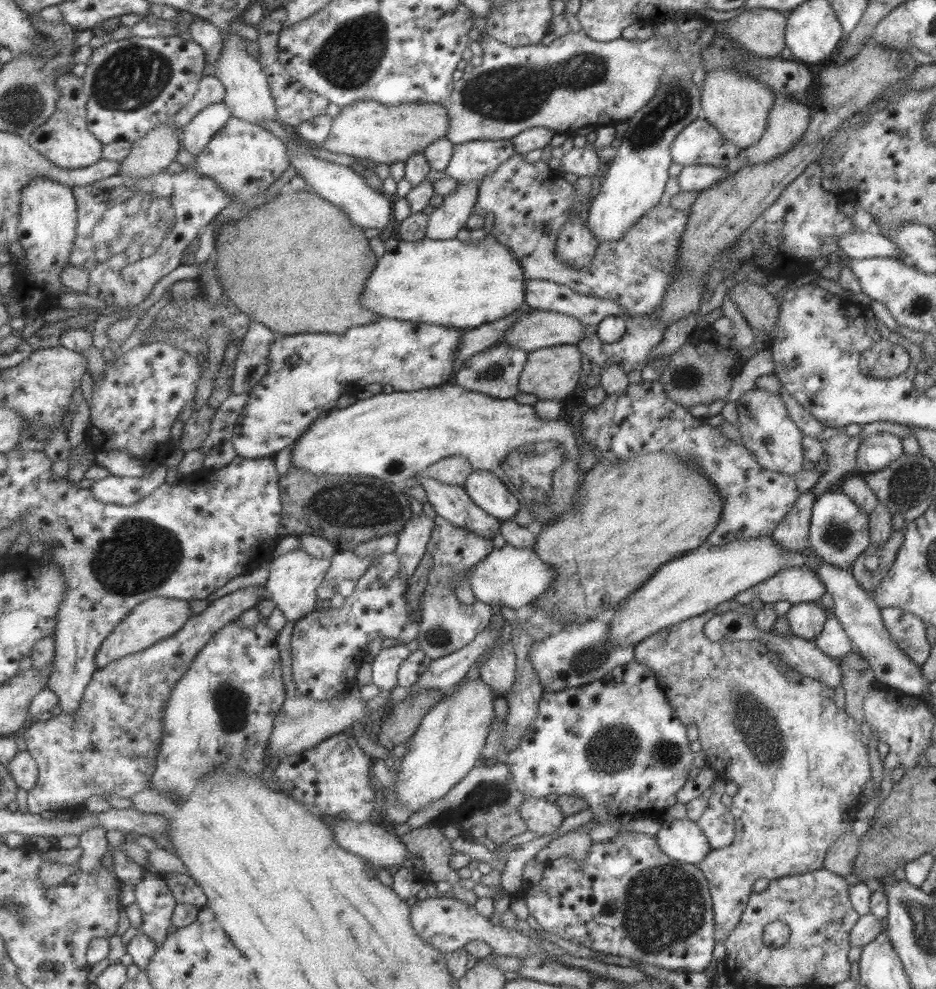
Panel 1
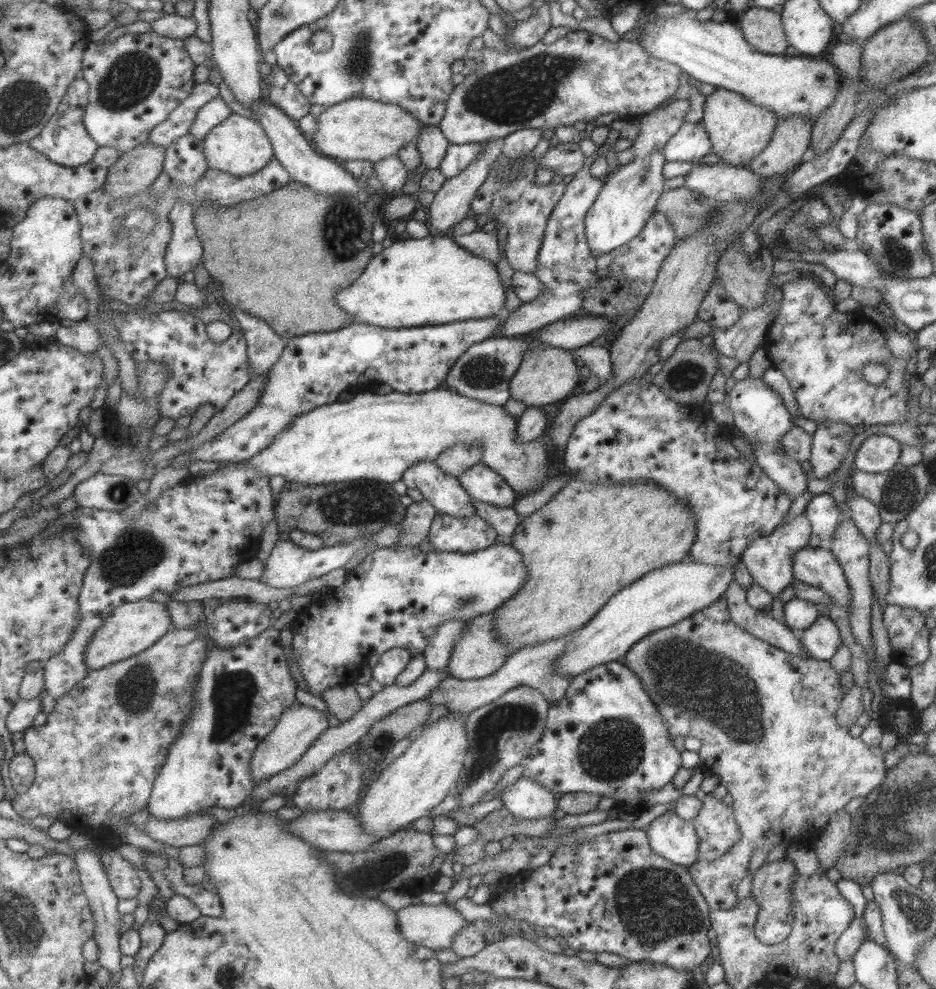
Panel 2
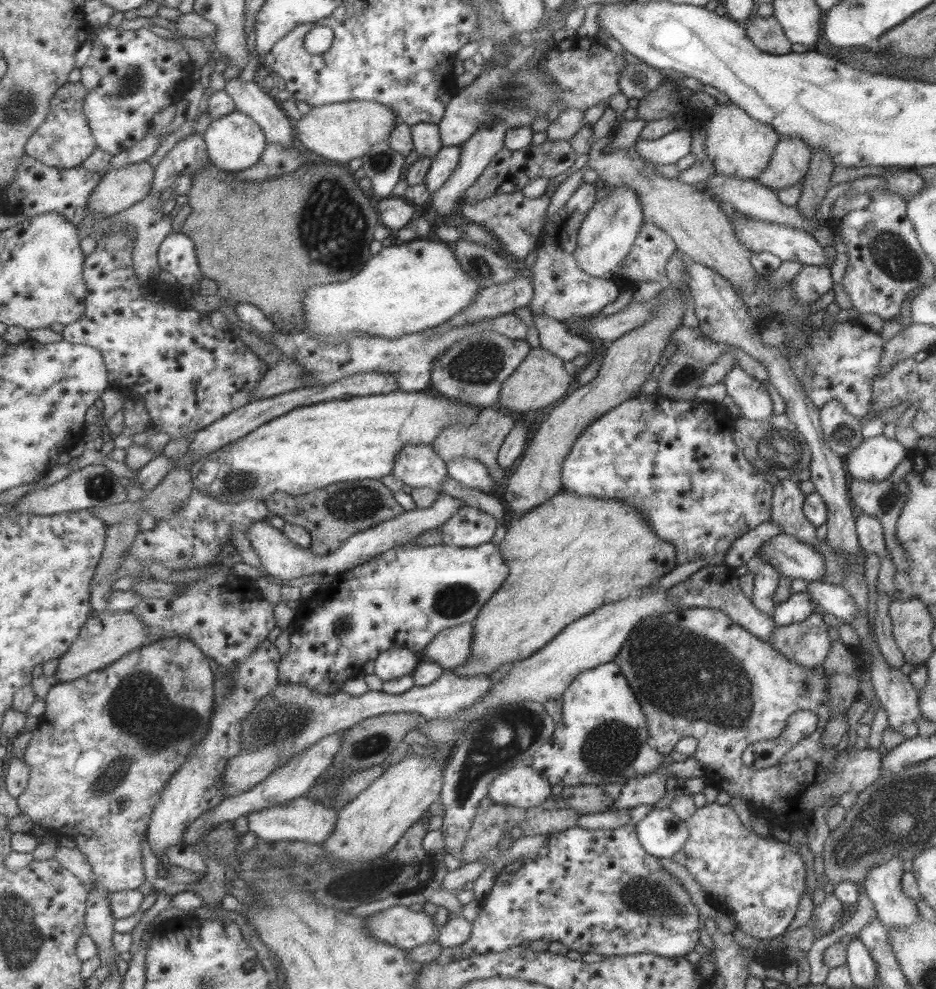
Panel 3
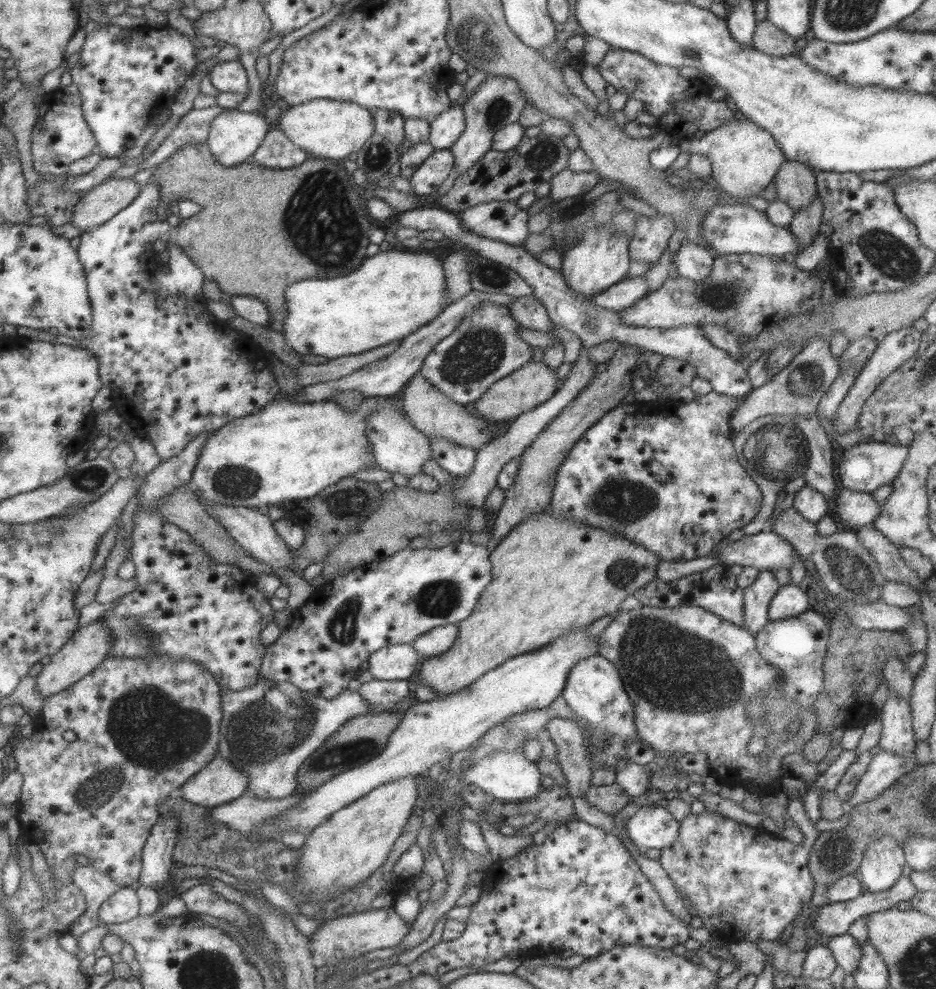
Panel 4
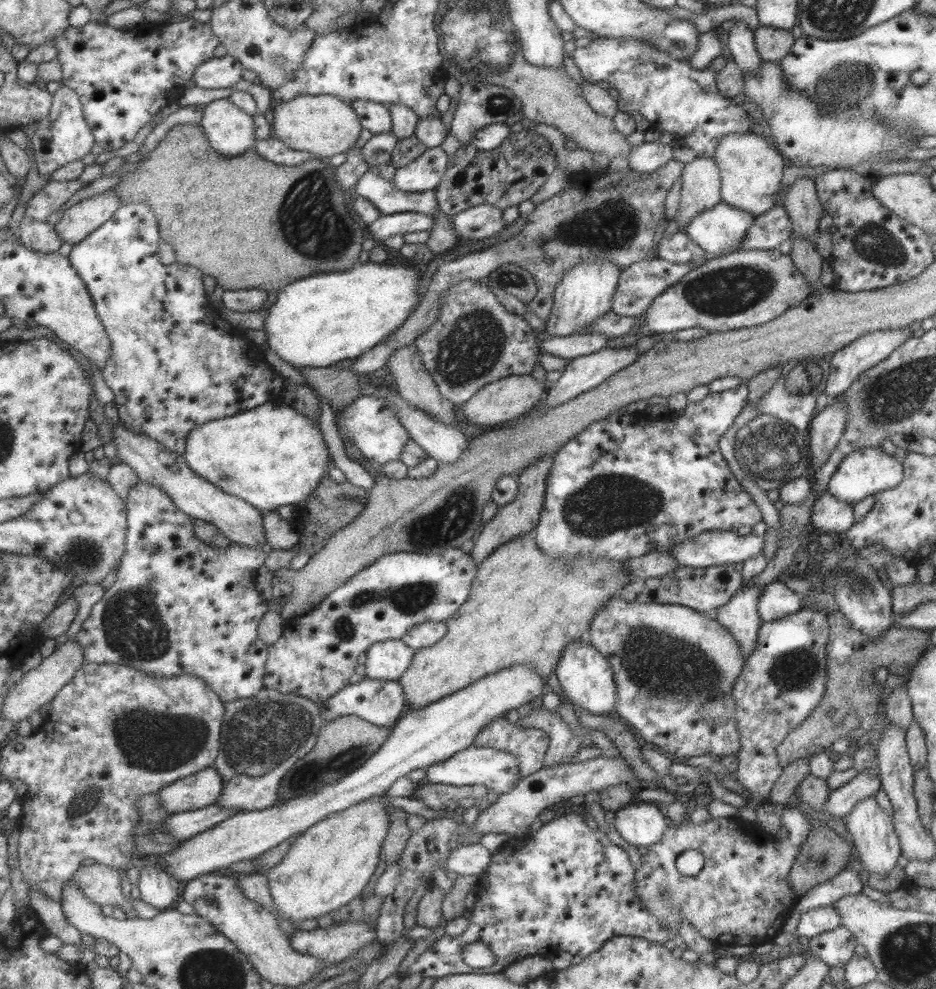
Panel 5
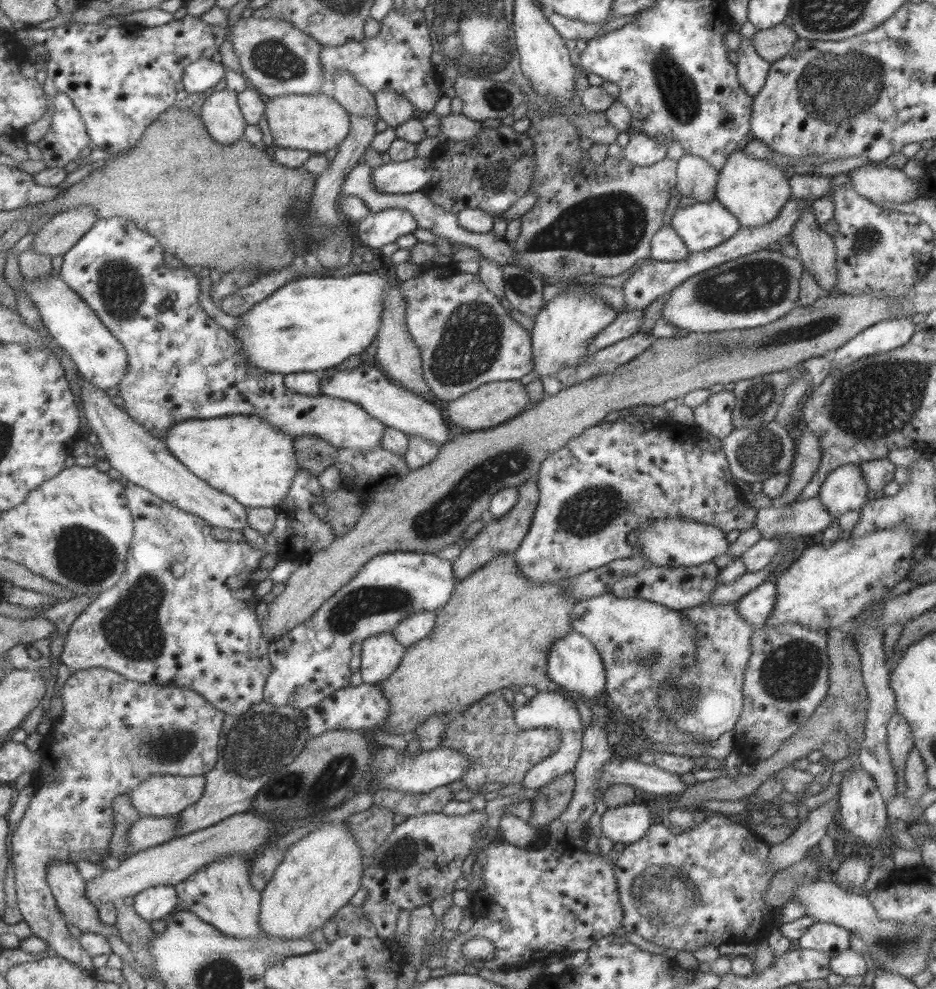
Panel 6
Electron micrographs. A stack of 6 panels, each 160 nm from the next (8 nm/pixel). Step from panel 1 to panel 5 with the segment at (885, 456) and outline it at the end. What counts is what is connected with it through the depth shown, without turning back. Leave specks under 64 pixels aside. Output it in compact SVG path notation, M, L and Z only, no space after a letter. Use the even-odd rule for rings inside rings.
M863 448L847 454L828 480L826 491L841 502L857 502L865 496L897 486L902 479L902 464L882 449Z

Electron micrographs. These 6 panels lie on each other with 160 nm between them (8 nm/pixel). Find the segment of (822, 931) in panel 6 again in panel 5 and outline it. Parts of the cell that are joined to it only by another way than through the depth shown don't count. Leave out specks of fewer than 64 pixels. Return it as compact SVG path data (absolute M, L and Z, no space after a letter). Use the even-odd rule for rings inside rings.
M837 926L833 930L825 930L813 936L809 942L809 951L822 960L827 966L841 967L854 955L856 939L844 927Z

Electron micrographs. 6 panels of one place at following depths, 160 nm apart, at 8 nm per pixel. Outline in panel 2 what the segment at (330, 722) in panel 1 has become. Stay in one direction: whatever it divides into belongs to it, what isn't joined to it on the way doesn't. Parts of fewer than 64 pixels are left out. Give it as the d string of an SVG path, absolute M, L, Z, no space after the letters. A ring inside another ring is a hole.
M294 703L285 709L275 726L263 737L253 749L248 762L250 777L257 782L261 777L268 778L291 766L308 749L308 746L327 728L327 719L323 713Z

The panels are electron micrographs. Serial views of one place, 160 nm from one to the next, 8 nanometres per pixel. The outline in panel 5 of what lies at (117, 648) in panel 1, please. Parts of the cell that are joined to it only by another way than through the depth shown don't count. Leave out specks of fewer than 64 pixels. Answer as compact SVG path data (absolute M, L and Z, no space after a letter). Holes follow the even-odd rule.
M65 641L55 647L53 653L47 658L42 658L40 665L23 674L19 682L11 684L4 693L4 707L2 718L8 718L16 724L21 720L27 720L33 712L37 712L41 706L47 705L57 692L67 684L83 665L85 650L80 643Z

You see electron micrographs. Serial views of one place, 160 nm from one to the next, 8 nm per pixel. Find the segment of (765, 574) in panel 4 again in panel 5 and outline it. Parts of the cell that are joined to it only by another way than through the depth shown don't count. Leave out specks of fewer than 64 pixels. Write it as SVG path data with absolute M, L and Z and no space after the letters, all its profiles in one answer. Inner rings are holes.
M762 586L740 588L724 605L716 608L715 620L734 638L747 659L756 645L756 636L762 620L756 606Z

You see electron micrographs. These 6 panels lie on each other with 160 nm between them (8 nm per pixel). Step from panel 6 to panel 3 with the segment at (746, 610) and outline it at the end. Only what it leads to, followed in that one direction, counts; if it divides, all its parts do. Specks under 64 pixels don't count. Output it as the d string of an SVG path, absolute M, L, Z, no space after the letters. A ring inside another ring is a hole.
M806 592L791 593L783 602L777 603L772 621L779 626L804 621L813 612L813 603Z

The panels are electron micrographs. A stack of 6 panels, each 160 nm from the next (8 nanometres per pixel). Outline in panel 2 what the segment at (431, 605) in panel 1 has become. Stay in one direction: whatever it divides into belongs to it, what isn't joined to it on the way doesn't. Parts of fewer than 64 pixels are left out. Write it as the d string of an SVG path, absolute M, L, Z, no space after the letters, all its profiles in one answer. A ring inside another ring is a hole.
M436 514L428 532L429 547L437 551L455 551L467 554L493 545L495 529L478 515L453 518ZM455 618L442 622L435 629L435 634L430 638L429 645L425 647L422 656L426 669L446 670L446 664L453 652L455 641L464 631L464 624L467 620Z

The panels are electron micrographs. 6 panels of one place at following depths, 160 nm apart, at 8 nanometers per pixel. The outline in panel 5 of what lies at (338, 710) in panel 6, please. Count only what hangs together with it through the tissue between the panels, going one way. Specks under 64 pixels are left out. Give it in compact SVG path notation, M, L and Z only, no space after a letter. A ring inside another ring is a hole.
M363 678L361 681L342 686L332 697L320 703L320 717L330 721L343 715L353 715L375 726L391 728L396 720L403 716L406 704L403 698L402 688L397 681Z

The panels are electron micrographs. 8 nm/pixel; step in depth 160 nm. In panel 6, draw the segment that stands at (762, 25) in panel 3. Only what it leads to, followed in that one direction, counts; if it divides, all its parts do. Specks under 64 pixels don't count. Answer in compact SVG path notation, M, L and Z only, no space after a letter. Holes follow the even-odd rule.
M777 24L769 29L757 29L752 44L755 52L763 60L772 63L785 56L797 41L797 36L785 24Z

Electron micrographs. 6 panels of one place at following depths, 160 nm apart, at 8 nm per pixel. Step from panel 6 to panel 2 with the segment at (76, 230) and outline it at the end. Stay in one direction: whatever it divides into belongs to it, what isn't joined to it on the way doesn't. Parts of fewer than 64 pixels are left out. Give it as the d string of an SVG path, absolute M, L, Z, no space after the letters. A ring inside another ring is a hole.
M143 142L119 158L107 169L102 190L114 200L139 194L161 175L164 149Z

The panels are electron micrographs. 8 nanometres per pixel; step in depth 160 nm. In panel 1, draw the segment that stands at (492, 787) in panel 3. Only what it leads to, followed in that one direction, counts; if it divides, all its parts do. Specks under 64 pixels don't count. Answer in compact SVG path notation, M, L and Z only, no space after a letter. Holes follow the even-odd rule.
M524 797L516 810L526 827L538 836L553 834L555 838L555 830L565 817L556 803L547 801L545 797Z

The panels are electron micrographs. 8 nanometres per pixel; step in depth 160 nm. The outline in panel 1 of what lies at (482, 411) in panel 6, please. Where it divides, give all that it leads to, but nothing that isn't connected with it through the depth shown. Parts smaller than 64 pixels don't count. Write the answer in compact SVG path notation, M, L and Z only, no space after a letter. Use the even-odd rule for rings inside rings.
M559 344L526 353L523 370L519 374L519 393L533 394L537 399L561 400L572 393L581 373L578 348L573 344Z

